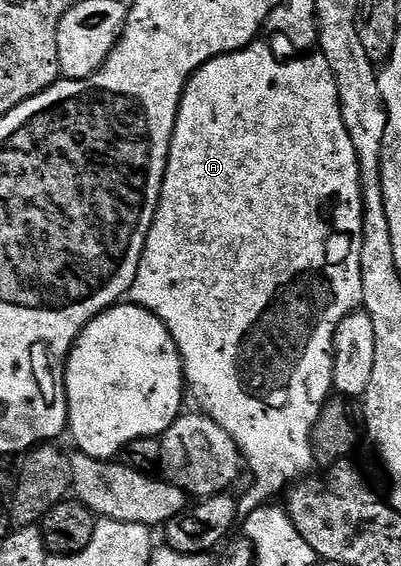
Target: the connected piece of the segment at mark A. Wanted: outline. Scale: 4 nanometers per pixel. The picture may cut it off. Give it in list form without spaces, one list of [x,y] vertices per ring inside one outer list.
[[[254,42],[247,48],[240,48],[237,52],[228,52],[225,56],[217,56],[208,62],[189,79],[189,85],[185,88],[185,93],[181,99],[181,105],[177,111],[177,121],[175,130],[171,138],[171,150],[167,158],[167,170],[163,178],[163,190],[159,198],[159,206],[155,218],[151,222],[151,230],[147,234],[147,242],[143,246],[143,254],[139,262],[139,270],[135,274],[135,282],[129,287],[128,299],[132,303],[138,304],[141,308],[146,308],[149,312],[155,313],[167,326],[171,338],[176,342],[177,348],[181,352],[181,362],[185,366],[185,379],[187,381],[188,391],[191,396],[197,399],[197,404],[204,415],[210,416],[231,438],[243,457],[244,463],[253,471],[253,476],[257,481],[253,484],[253,489],[246,494],[245,500],[249,506],[265,506],[270,503],[272,496],[280,497],[290,486],[298,483],[302,478],[308,477],[313,468],[313,456],[315,449],[313,446],[313,427],[317,425],[317,419],[321,409],[325,407],[325,401],[330,399],[333,387],[333,339],[335,330],[339,322],[348,316],[350,312],[360,309],[365,299],[363,290],[363,270],[361,269],[361,259],[363,258],[363,240],[365,238],[365,200],[361,196],[361,167],[355,146],[351,142],[351,134],[343,122],[341,113],[341,99],[339,90],[335,86],[335,78],[329,63],[325,61],[324,56],[320,54],[309,54],[306,60],[289,60],[284,64],[267,45],[262,42]]]

